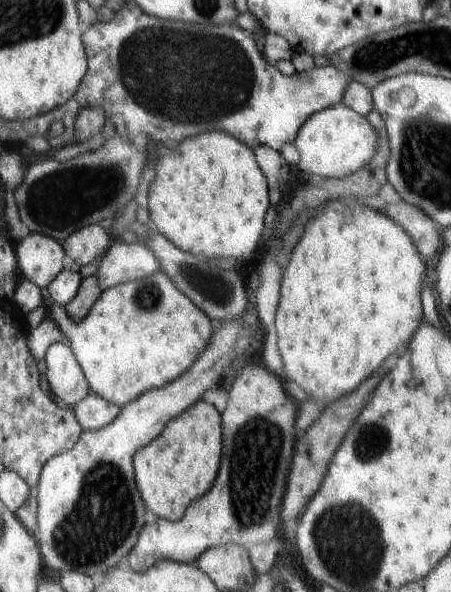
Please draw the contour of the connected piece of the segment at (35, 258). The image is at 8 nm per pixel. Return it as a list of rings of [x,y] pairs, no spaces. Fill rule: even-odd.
[[[26,232],[24,237],[16,242],[17,258],[19,263],[20,277],[26,277],[37,283],[46,291],[46,288],[56,277],[64,271],[66,267],[67,250],[64,243],[58,241],[55,237],[47,236],[41,233]]]

